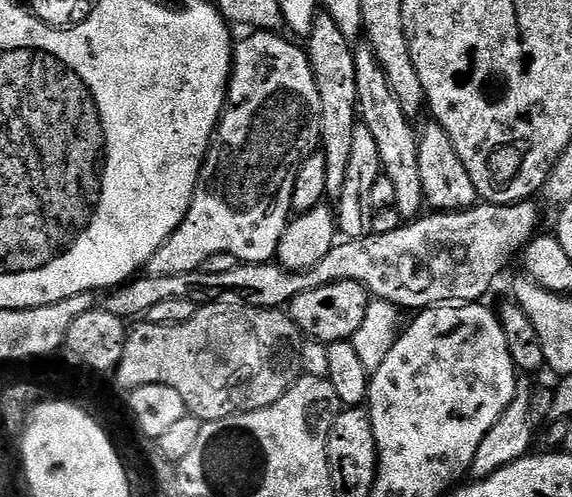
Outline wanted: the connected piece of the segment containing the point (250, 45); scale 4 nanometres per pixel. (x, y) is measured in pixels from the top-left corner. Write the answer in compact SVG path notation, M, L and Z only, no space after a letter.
M255 30L243 41L236 43L233 48L231 62L231 82L227 85L227 103L223 105L223 114L219 118L219 127L215 135L211 137L211 145L207 151L207 157L203 163L203 169L199 175L199 181L193 194L191 208L185 214L181 226L173 233L164 244L153 254L151 261L145 268L150 275L168 276L169 274L185 274L186 272L198 272L203 267L205 258L213 254L233 254L239 261L245 264L269 264L276 259L277 252L274 247L267 248L267 240L278 242L283 237L283 231L288 226L289 217L292 215L291 199L293 198L293 182L297 178L297 170L310 158L321 144L321 94L317 94L317 82L313 78L311 63L306 51L299 48L286 35L276 34L271 30Z

